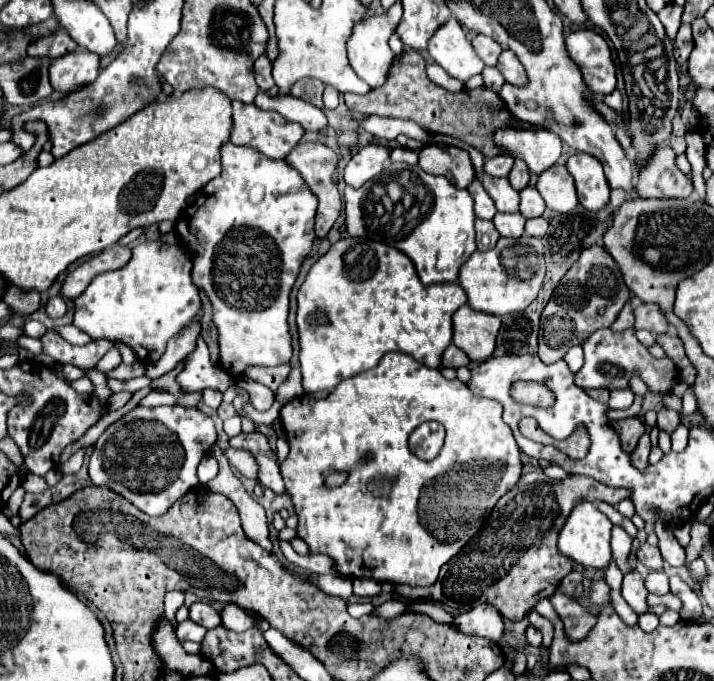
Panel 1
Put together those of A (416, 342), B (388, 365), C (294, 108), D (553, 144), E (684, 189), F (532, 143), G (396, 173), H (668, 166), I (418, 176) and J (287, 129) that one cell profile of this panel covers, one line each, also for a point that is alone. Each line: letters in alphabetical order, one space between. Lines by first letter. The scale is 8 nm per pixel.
A
B
C
D F
E H
G I
J

